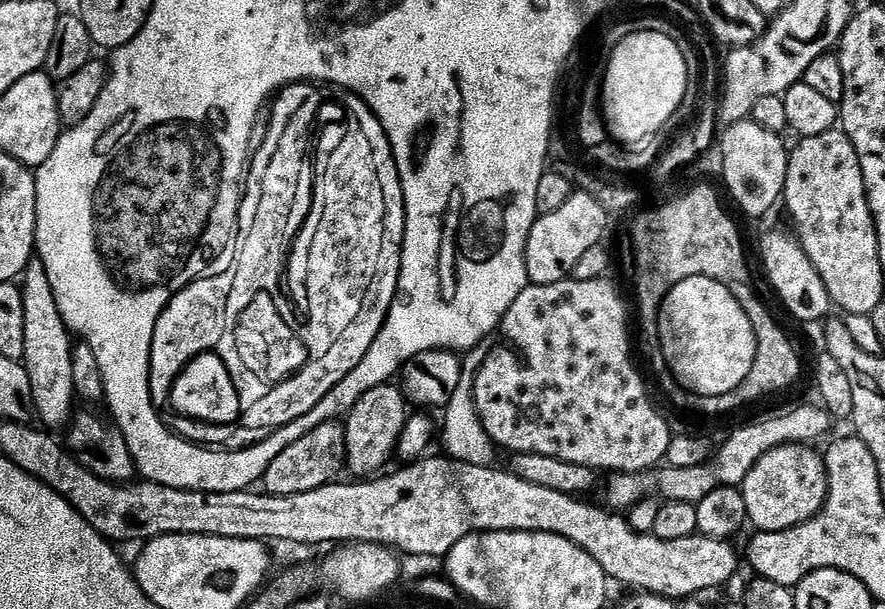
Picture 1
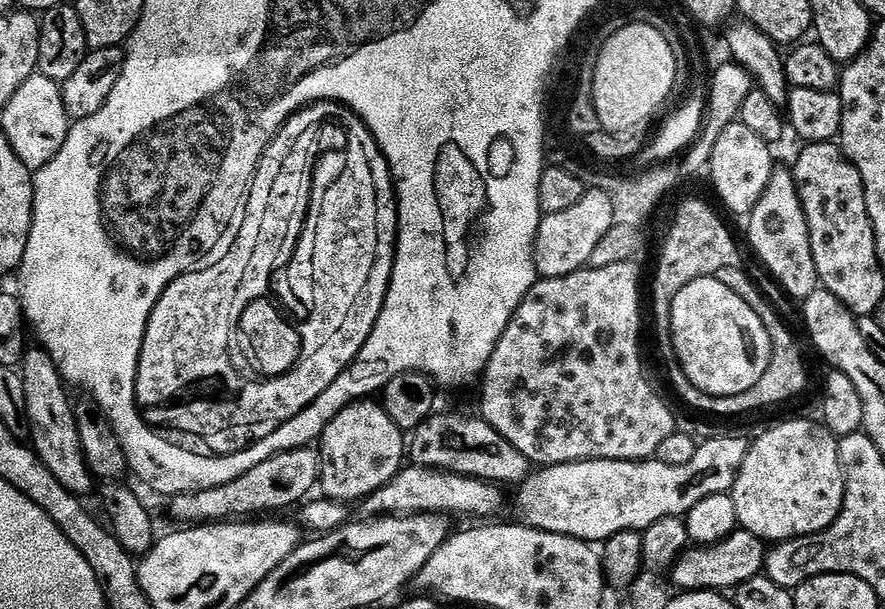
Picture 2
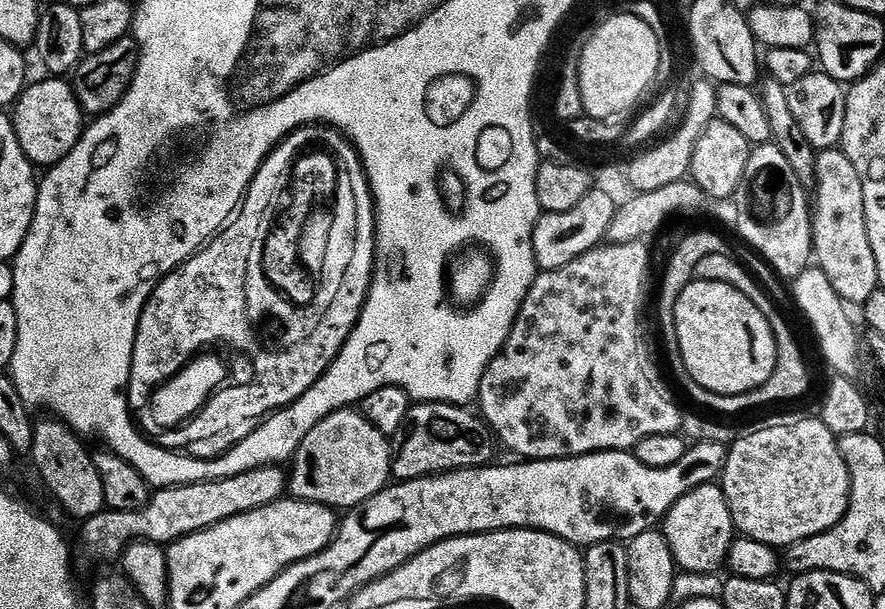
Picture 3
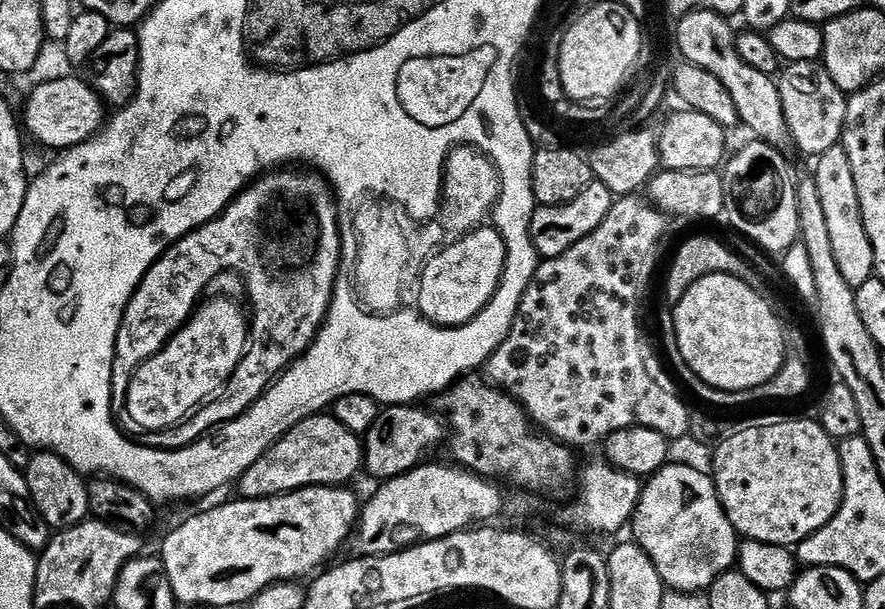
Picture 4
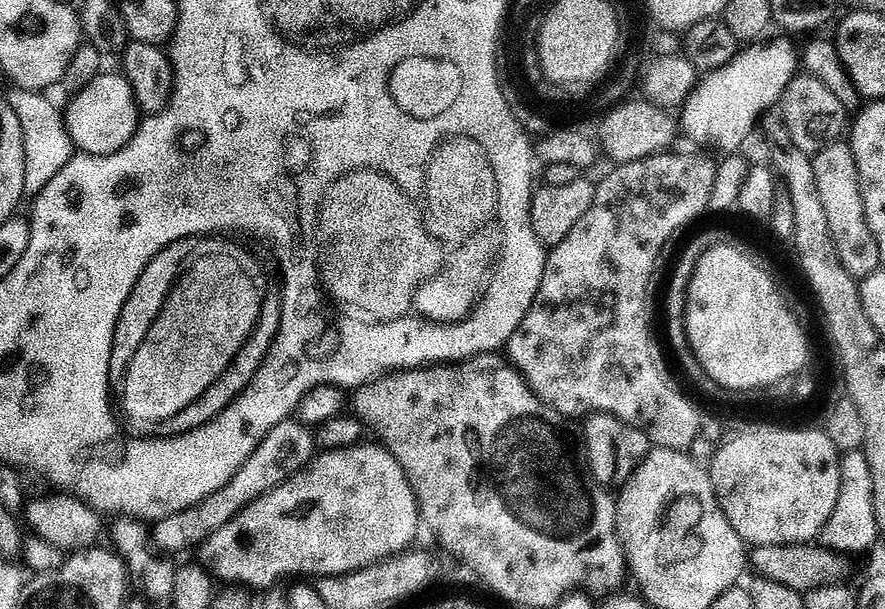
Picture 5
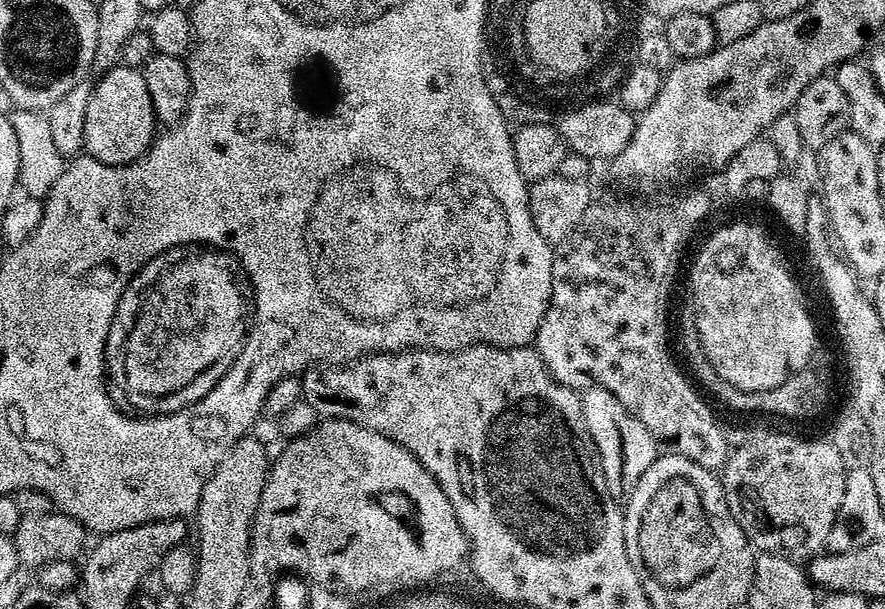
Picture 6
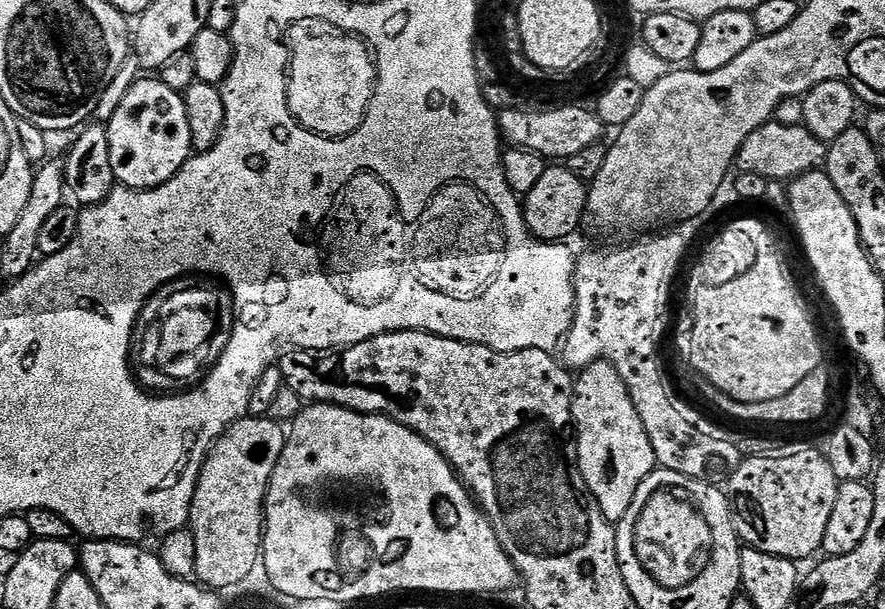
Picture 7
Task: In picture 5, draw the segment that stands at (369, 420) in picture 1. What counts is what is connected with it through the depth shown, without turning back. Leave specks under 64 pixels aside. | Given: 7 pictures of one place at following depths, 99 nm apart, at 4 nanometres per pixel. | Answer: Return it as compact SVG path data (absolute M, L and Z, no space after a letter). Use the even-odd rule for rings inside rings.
M299 419L283 420L250 454L250 458L210 498L206 498L200 504L190 506L178 514L174 514L165 520L155 521L154 539L161 552L188 552L191 548L199 549L218 530L222 530L227 524L236 519L236 515L251 507L255 500L260 500L266 494L270 494L278 486L286 483L291 476L297 476L304 471L318 456L318 447L313 429L309 425L300 423Z

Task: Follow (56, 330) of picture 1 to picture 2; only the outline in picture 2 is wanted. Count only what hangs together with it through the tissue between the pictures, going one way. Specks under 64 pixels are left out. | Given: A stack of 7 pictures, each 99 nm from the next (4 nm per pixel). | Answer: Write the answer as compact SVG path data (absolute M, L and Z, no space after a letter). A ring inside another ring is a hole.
M43 350L25 351L22 361L22 375L26 390L26 410L30 418L30 447L36 456L70 490L81 498L87 497L94 477L82 450L82 442L78 438L78 422L73 397L68 397L69 389L66 381L56 369L56 362Z

